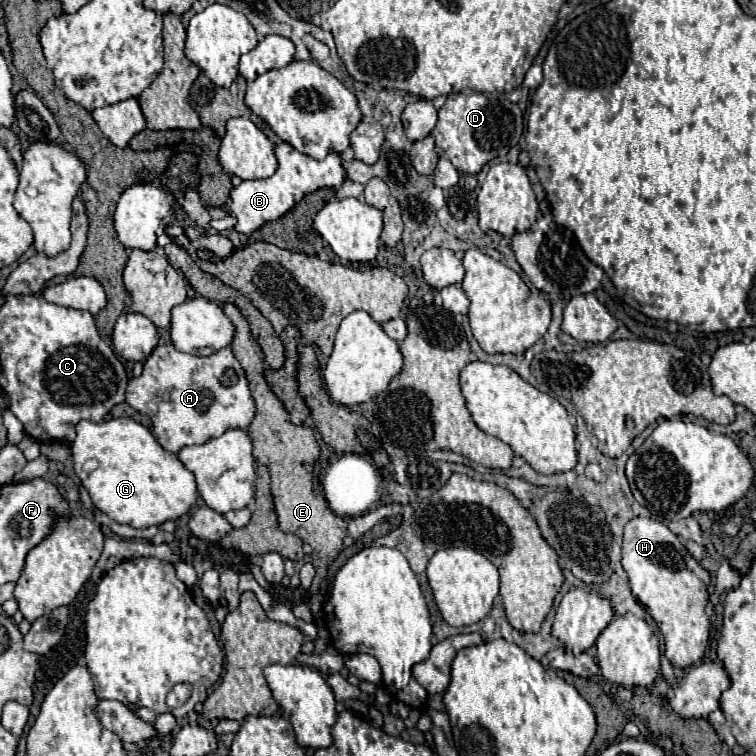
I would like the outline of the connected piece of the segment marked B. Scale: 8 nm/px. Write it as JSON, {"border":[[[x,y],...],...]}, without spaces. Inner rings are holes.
{"border":[[[282,142],[276,146],[276,158],[278,158],[278,170],[274,176],[266,180],[244,180],[240,186],[232,190],[232,204],[230,204],[230,216],[236,218],[234,230],[238,234],[250,236],[258,228],[262,228],[266,222],[278,220],[284,216],[294,204],[298,204],[306,194],[316,192],[320,188],[336,188],[342,186],[346,180],[344,168],[340,164],[340,156],[328,154],[324,160],[314,160],[306,154],[296,152],[290,144]]]}

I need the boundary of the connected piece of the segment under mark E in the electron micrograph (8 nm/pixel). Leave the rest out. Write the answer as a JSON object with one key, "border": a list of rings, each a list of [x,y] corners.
{"border":[[[224,304],[224,314],[232,320],[236,328],[236,336],[230,344],[234,356],[240,360],[242,368],[246,370],[252,398],[256,402],[256,416],[252,424],[248,426],[248,434],[252,434],[252,444],[254,444],[254,456],[258,462],[266,464],[272,476],[272,496],[274,496],[274,506],[280,522],[280,530],[290,532],[298,536],[302,542],[310,544],[314,548],[312,552],[312,564],[316,568],[316,578],[310,588],[309,606],[315,619],[322,618],[325,598],[318,592],[320,580],[328,572],[328,564],[340,554],[344,548],[344,538],[347,536],[347,526],[342,517],[335,514],[328,508],[328,502],[324,496],[314,494],[314,464],[320,458],[318,452],[318,442],[314,438],[312,428],[306,430],[304,426],[296,426],[290,422],[290,416],[282,402],[274,396],[270,386],[264,380],[264,354],[258,342],[252,338],[250,328],[246,318],[240,314],[240,310],[234,304]]]}

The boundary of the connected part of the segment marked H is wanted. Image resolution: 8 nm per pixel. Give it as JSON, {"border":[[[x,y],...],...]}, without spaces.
{"border":[[[638,516],[624,526],[622,552],[632,594],[656,620],[664,636],[664,654],[670,664],[676,668],[688,668],[700,662],[710,638],[710,618],[704,610],[708,602],[710,572],[692,558],[668,526],[650,518]]]}

